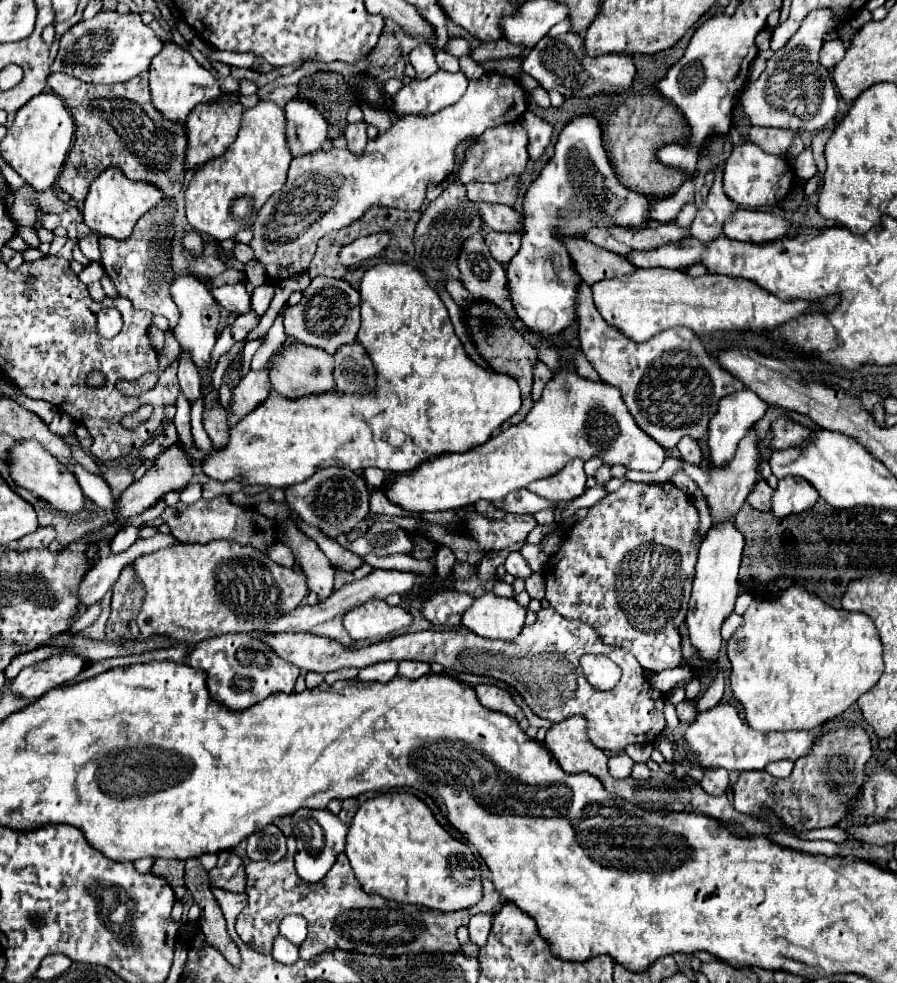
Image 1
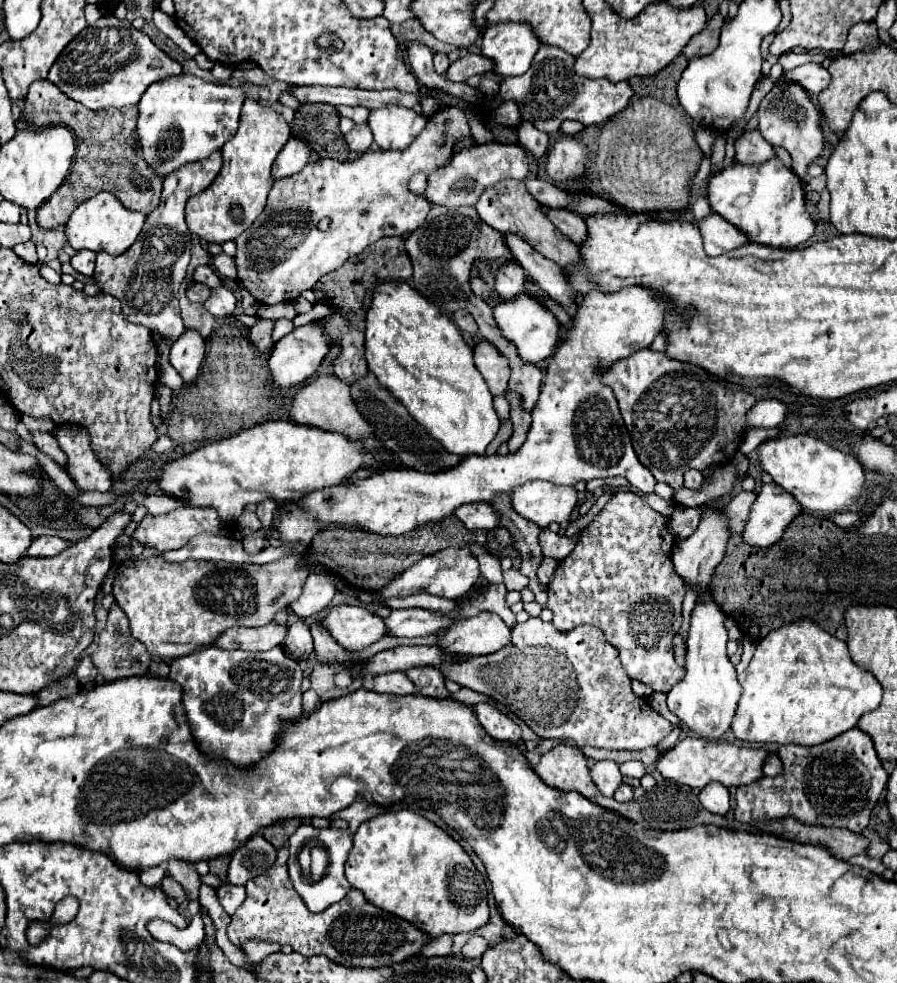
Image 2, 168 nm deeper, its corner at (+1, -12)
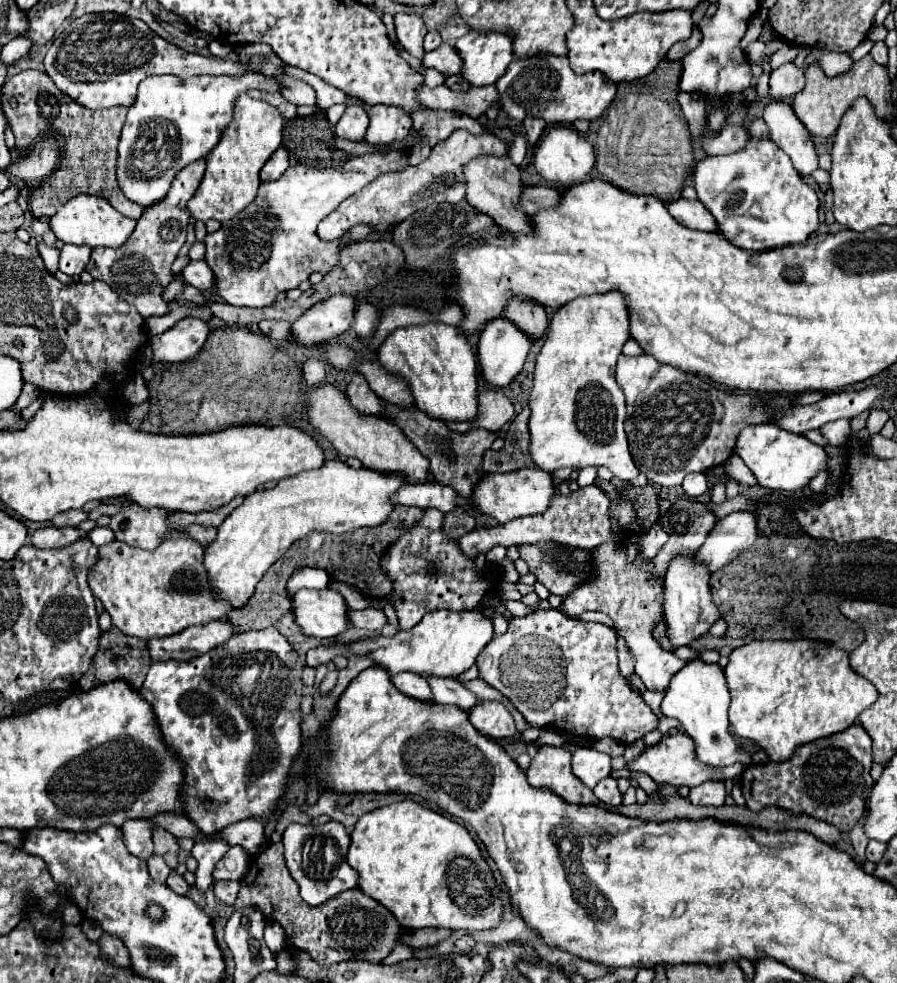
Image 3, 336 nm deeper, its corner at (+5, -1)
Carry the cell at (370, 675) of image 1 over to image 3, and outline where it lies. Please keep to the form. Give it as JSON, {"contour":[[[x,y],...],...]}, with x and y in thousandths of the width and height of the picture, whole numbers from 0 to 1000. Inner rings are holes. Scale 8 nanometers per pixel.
{"contour":[[[444,684],[444,686],[435,686],[435,692],[448,706],[455,706],[455,708],[468,710],[468,712],[482,712],[479,698],[477,698],[475,690],[468,686]]]}

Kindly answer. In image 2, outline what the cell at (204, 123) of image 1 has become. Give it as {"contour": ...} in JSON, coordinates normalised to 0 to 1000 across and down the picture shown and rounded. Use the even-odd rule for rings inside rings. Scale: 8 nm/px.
{"contour":[[[239,156],[239,160],[232,160],[221,168],[205,168],[203,172],[194,174],[190,180],[183,182],[178,209],[163,221],[163,229],[156,237],[156,243],[140,257],[132,261],[125,261],[120,257],[109,257],[107,263],[105,284],[109,294],[134,304],[136,318],[145,329],[174,335],[187,345],[176,353],[178,355],[176,384],[178,390],[187,392],[190,396],[201,396],[205,392],[203,384],[187,369],[190,351],[196,347],[196,343],[205,339],[205,329],[198,314],[198,294],[207,282],[207,272],[212,268],[212,257],[214,257],[214,249],[212,249],[214,237],[205,227],[205,211],[214,198],[225,196],[241,182],[245,170],[247,170],[247,158]]]}

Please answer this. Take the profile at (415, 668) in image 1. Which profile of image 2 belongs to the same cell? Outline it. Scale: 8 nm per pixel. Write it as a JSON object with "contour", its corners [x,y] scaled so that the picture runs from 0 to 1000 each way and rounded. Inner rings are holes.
{"contour":[[[459,679],[453,683],[453,687],[462,693],[464,701],[473,709],[484,709],[484,711],[499,711],[504,709],[502,703],[497,701],[495,685],[486,679]]]}

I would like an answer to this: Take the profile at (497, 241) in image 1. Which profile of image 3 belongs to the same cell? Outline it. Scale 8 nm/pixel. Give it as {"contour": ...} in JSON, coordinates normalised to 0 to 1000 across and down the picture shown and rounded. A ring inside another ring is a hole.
{"contour":[[[569,303],[562,319],[564,323],[573,326],[595,346],[600,346],[609,336],[609,313],[604,309],[595,309],[591,303]]]}

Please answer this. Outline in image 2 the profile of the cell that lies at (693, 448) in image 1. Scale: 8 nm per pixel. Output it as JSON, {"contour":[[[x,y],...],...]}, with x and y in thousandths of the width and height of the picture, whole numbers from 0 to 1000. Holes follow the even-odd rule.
{"contour":[[[769,477],[769,479],[765,481],[765,485],[763,485],[763,495],[771,497],[771,499],[780,499],[783,491],[785,491],[785,485],[783,485],[783,481],[776,479],[776,477]]]}

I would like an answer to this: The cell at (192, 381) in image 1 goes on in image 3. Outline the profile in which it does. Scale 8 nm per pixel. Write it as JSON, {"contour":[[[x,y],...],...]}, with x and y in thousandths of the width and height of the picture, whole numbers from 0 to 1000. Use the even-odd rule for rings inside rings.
{"contour":[[[203,323],[190,336],[167,344],[172,368],[205,368],[227,352],[234,332],[223,323]]]}

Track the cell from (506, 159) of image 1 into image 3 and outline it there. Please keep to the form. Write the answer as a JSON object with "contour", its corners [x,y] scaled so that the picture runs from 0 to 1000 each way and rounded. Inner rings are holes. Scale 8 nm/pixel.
{"contour":[[[508,132],[502,140],[488,144],[482,151],[482,157],[468,169],[455,169],[448,175],[426,177],[401,195],[386,201],[366,222],[357,226],[355,240],[363,246],[375,244],[397,226],[408,226],[415,228],[419,236],[430,236],[433,232],[453,224],[457,218],[462,218],[468,212],[488,205],[504,205],[504,208],[513,205],[520,197],[520,181],[515,181],[515,169],[520,169],[520,165],[535,159],[562,161],[566,159],[566,149],[551,136],[528,138],[520,132]]]}

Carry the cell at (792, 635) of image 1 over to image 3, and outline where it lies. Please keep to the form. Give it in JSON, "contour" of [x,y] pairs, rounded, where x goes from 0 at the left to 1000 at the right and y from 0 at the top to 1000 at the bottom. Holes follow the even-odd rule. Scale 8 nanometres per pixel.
{"contour":[[[849,651],[849,653],[834,653],[832,657],[821,659],[814,665],[814,673],[809,678],[812,702],[816,708],[814,716],[814,739],[816,743],[827,749],[836,751],[854,763],[856,771],[861,773],[876,773],[885,767],[885,761],[939,745],[948,737],[952,737],[961,722],[977,714],[979,704],[974,696],[952,686],[948,682],[945,663],[916,653],[916,651]]]}

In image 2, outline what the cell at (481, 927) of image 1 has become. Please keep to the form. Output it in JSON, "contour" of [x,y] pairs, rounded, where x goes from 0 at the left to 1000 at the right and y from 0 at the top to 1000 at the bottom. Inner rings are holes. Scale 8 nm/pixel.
{"contour":[[[526,951],[524,957],[515,963],[515,972],[517,972],[520,976],[531,976],[531,974],[537,974],[537,969],[540,969],[542,965],[544,965],[544,959],[542,959],[537,953]]]}

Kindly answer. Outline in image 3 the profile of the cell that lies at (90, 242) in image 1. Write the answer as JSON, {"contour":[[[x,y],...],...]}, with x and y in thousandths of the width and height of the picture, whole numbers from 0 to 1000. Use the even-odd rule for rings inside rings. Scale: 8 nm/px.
{"contour":[[[71,248],[67,252],[67,275],[76,281],[91,279],[96,275],[98,264],[100,264],[100,252],[96,250]]]}

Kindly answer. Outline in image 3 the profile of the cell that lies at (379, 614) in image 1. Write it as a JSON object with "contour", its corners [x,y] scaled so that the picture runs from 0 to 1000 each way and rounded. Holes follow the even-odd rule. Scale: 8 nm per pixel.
{"contour":[[[332,600],[326,608],[326,621],[341,647],[370,649],[390,639],[390,619],[379,602],[363,600]]]}

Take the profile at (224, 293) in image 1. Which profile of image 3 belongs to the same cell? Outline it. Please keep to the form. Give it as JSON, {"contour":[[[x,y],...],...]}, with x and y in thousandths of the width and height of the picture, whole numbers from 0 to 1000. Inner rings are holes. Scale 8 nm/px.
{"contour":[[[212,267],[203,275],[203,283],[221,295],[234,295],[239,291],[239,279],[230,267]]]}

